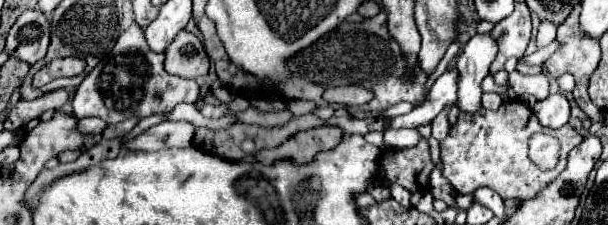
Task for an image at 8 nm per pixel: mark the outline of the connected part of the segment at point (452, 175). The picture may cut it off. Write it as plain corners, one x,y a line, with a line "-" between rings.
518,98
502,102
496,112
486,108
480,108
478,112
474,112
474,116
466,116
466,112
460,112
456,124
450,128
450,134
440,142
440,160
444,164
444,176
460,194
470,194
476,188
488,186
496,190
504,200
534,198
542,188
546,188
546,184
554,180
554,176
558,176
566,168
568,152
584,140
570,124
564,124
560,130
552,130
550,134
556,136
562,144
562,154
554,170
542,172
528,160
528,138
534,132
544,130
548,128
544,128
534,116
534,112

